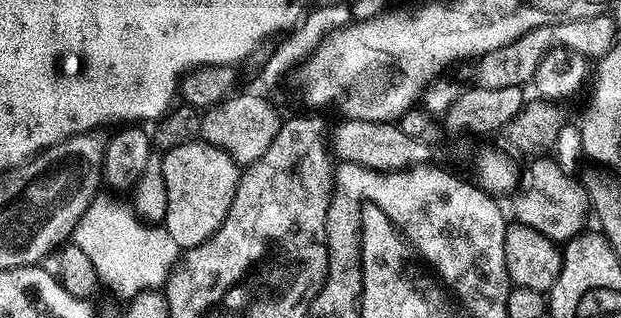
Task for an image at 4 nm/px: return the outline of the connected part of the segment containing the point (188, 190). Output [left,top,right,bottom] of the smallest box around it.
[162,140,241,251]

